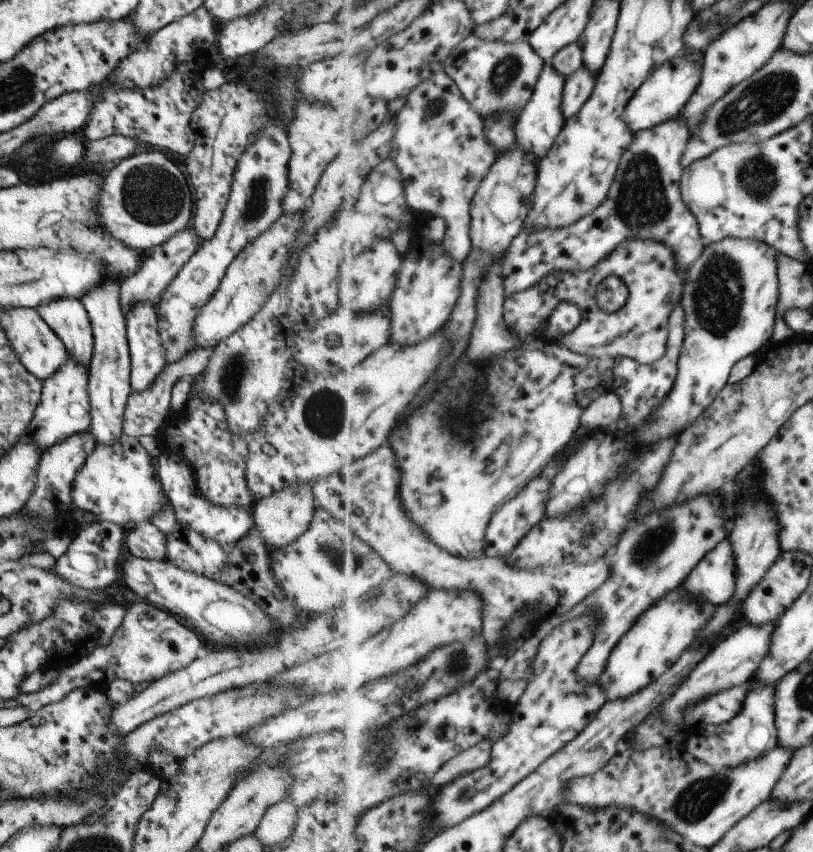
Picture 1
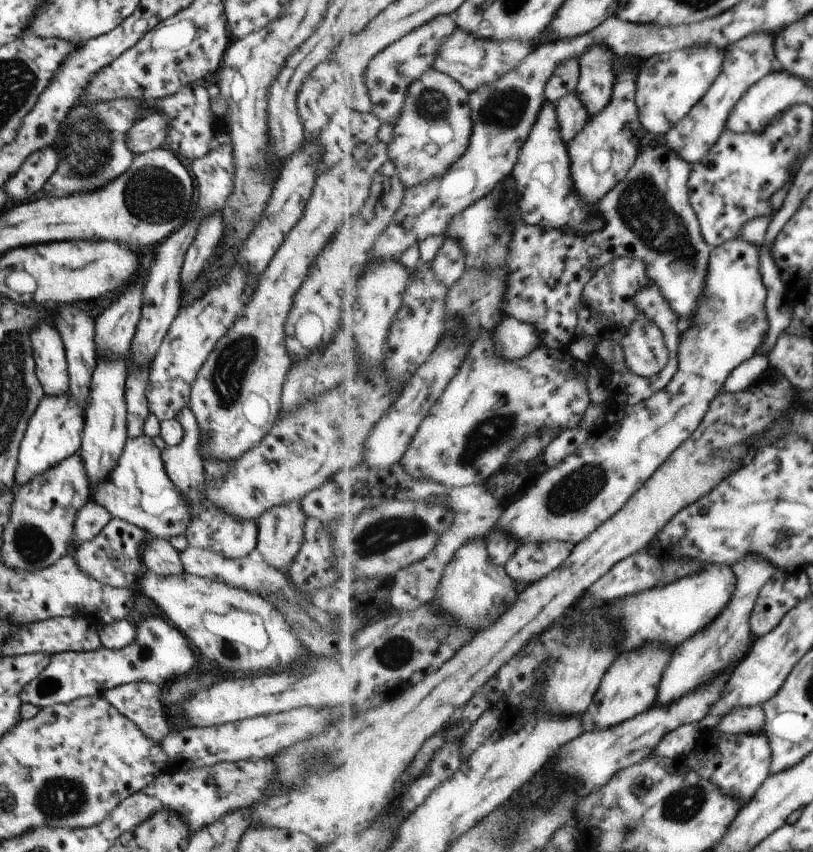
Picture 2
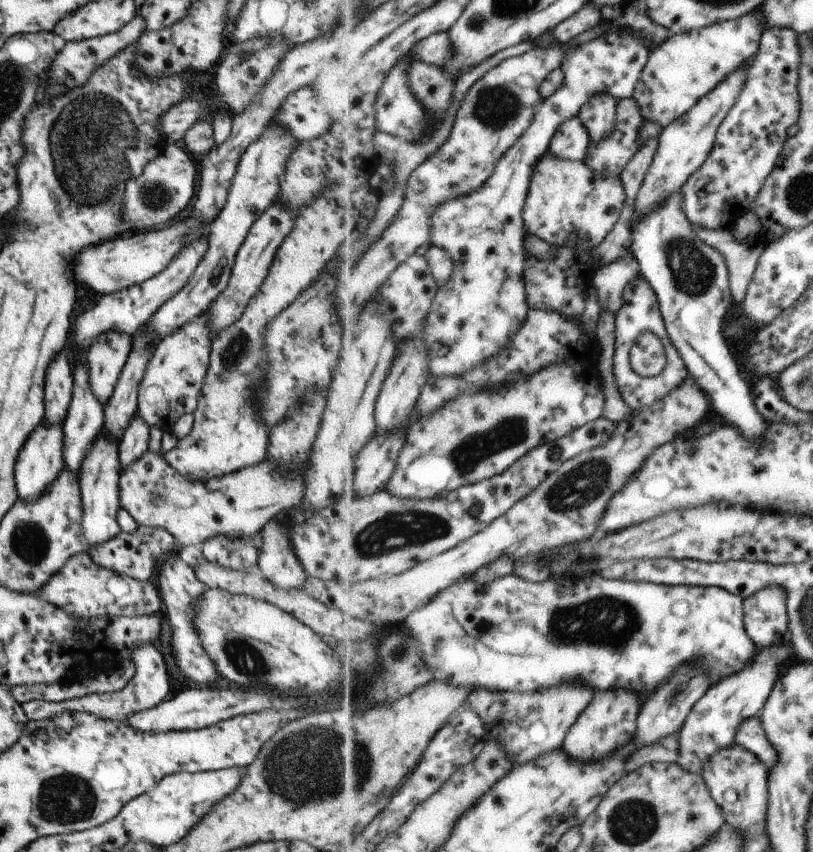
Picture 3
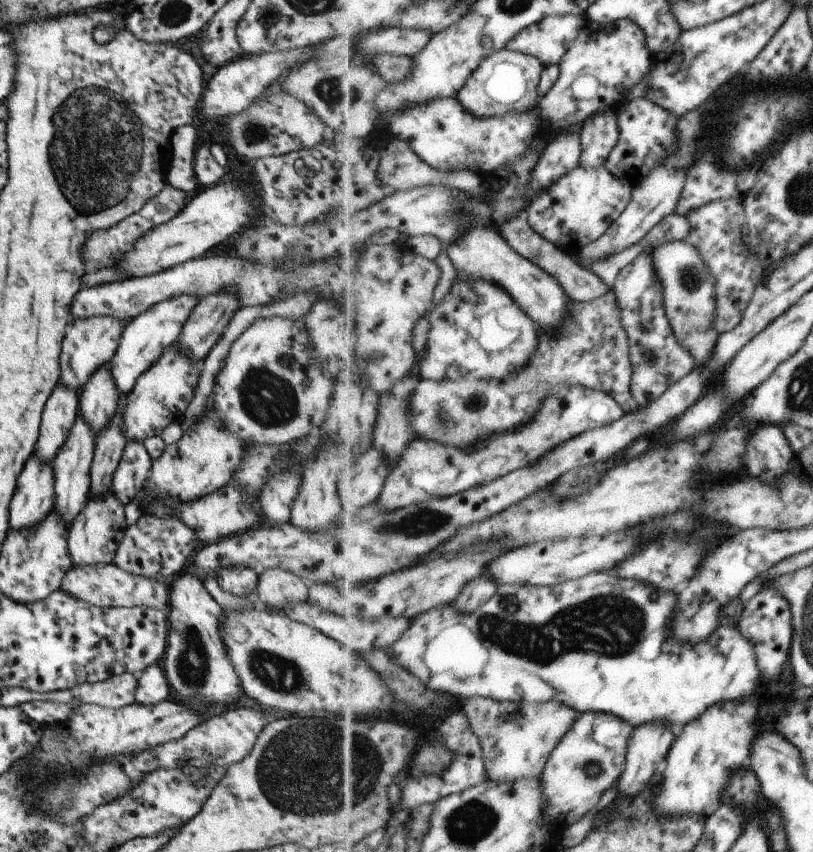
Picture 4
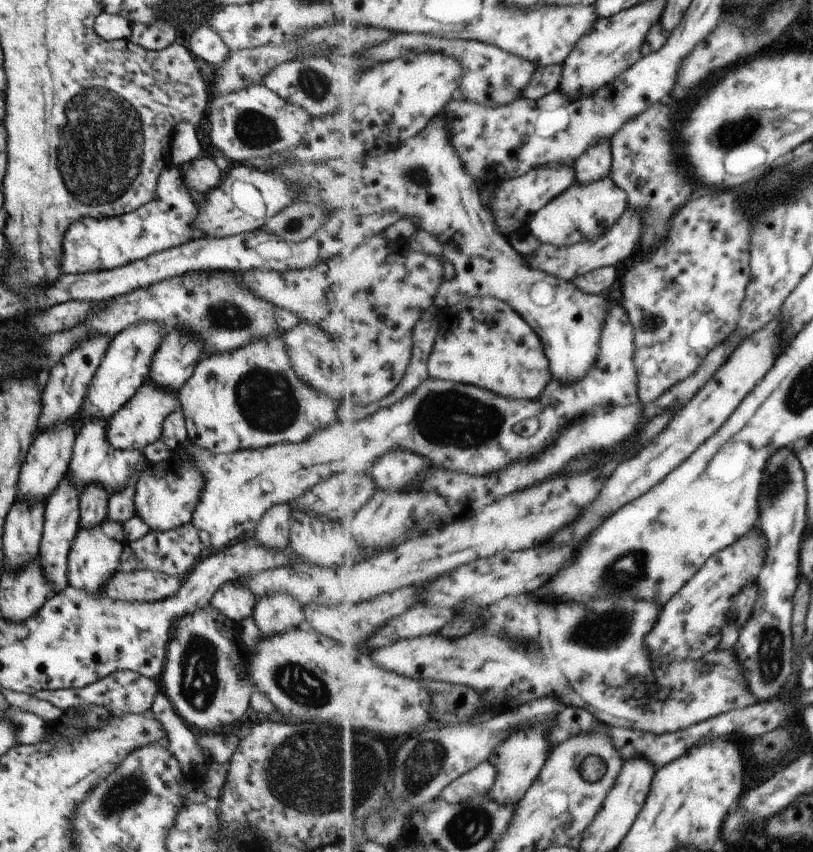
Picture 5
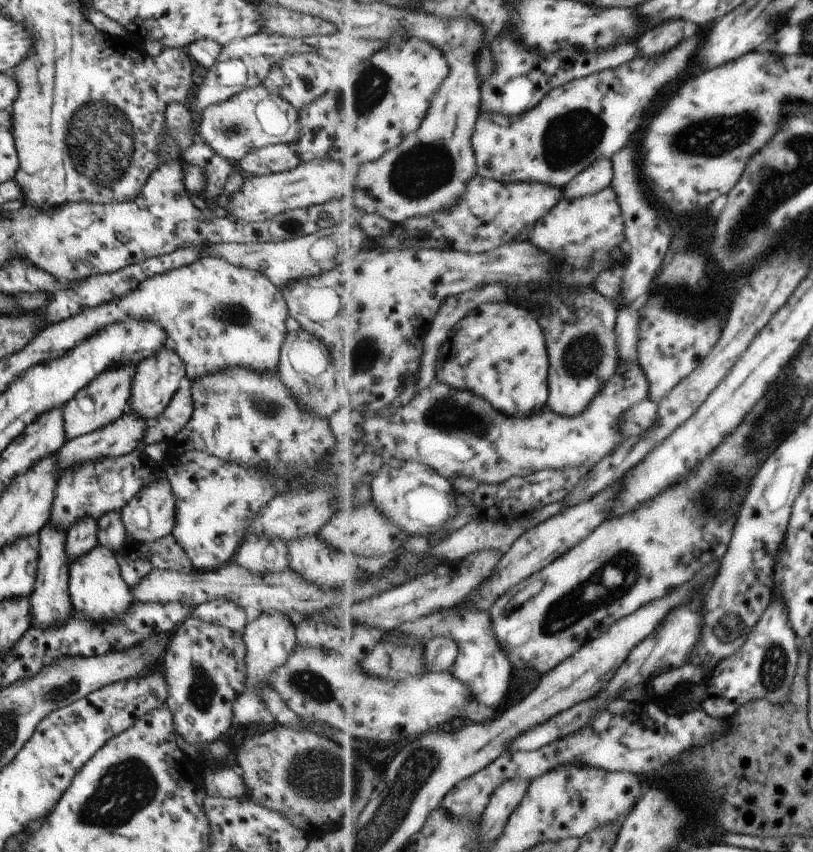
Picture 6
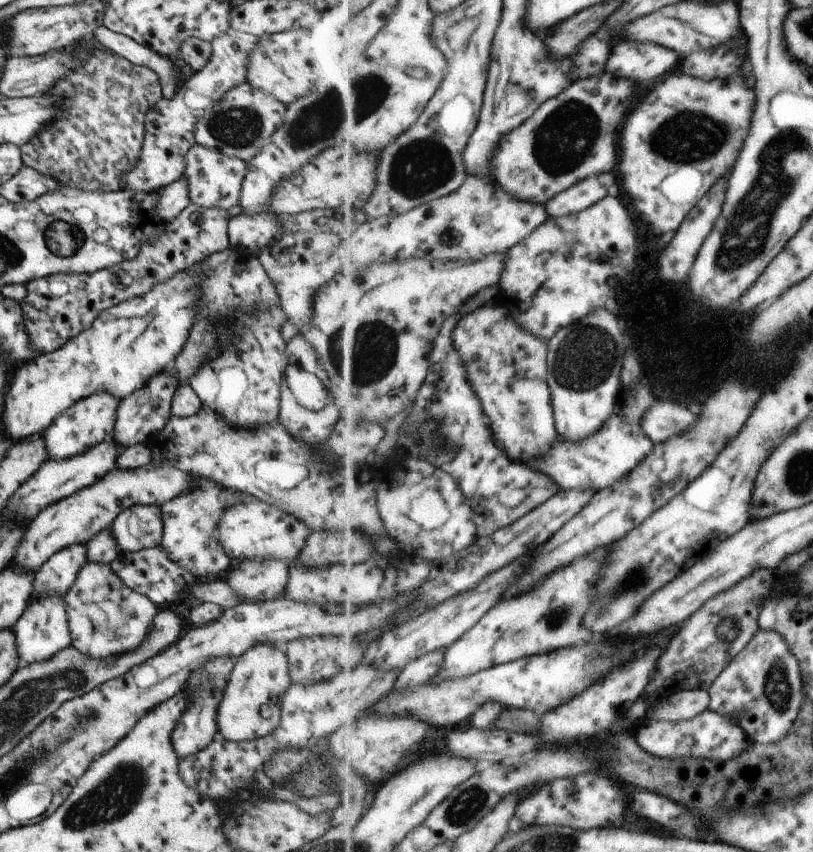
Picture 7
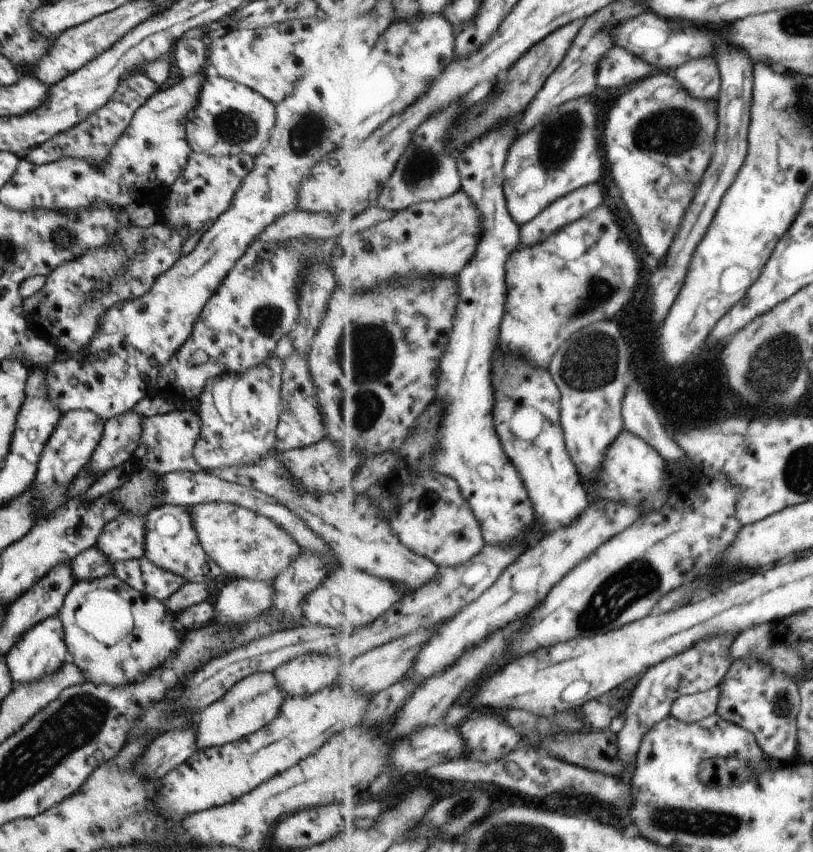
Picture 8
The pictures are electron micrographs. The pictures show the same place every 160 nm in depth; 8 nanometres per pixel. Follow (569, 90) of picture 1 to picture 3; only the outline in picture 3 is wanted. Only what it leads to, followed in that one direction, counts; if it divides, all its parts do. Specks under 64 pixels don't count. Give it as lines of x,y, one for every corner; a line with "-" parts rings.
575,115
559,125
558,132
551,141
550,152
564,159
583,161
590,141
588,128

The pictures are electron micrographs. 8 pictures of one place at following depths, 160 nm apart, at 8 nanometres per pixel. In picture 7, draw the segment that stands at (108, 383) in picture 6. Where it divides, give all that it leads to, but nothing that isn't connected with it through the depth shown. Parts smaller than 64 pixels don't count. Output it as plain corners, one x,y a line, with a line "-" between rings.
106,392
93,393
89,397
82,398
69,406
65,412
55,417
52,424
45,432
45,448
49,452
49,458
67,458
82,453
94,444
99,444
112,438
116,408
119,399

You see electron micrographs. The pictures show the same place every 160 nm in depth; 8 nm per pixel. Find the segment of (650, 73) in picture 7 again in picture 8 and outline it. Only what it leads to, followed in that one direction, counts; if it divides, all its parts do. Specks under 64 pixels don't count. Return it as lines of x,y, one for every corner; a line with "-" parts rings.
613,48
599,64
599,86
601,88
625,88
633,82
639,82
653,72
653,66
643,58
635,56
629,50

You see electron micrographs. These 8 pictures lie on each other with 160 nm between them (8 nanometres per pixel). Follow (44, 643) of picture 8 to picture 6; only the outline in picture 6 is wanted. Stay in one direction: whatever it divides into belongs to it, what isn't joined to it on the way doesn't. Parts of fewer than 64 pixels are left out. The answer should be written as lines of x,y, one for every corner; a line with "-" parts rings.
49,522
39,530
39,556
37,556
37,578
29,594
30,624
33,627
49,627
63,623
71,612
68,595
68,558
66,557
66,531
55,528

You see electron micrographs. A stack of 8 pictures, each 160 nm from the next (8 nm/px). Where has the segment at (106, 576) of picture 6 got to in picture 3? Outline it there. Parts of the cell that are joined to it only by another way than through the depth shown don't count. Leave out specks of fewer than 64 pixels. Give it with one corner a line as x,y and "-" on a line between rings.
103,426
101,433
99,433
94,441
91,441
90,448
86,450
86,453
82,458
82,466
78,470
78,487
80,488
80,501
82,504
80,525
83,533
83,542
85,542
85,550
87,552
91,547
95,545
102,545
110,540
110,538
116,537
116,534
121,531
116,523
116,512
119,510
118,505
118,478
121,471
120,462
118,459
118,442
111,437
108,437
103,433

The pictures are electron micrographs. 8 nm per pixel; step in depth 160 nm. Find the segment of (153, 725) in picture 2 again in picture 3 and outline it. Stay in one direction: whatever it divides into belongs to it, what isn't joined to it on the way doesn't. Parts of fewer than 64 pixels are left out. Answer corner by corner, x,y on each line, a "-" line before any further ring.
141,643
131,649
130,658
133,661
135,670
132,679
117,692
92,694
78,699
71,699
60,703
48,703
43,701
29,701
21,704
22,711
25,713
28,721
45,720
53,715
62,712
88,712
95,716
106,719
126,719
129,715
139,711
150,709
163,701
169,692
167,685
167,674
165,673
165,664
161,654
153,647
151,643

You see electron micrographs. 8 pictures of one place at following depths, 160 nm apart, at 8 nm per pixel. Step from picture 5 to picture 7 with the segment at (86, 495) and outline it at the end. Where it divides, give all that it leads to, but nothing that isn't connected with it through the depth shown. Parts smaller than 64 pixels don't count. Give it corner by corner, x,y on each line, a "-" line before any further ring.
83,543
64,546
54,552
35,574
31,599
49,593
63,596
86,561
86,545

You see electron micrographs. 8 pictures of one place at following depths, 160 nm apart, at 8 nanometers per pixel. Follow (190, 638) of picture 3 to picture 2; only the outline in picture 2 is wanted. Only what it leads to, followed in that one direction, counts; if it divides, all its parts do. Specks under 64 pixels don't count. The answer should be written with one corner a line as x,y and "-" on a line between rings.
150,537
140,552
144,569
159,576
178,575
183,572
178,551
171,547
167,539

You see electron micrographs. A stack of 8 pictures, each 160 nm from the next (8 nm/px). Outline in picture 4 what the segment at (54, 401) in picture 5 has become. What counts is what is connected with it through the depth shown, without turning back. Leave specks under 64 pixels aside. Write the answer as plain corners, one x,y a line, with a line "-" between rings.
95,316
95,318
81,318
81,320
77,318
71,324
67,324
65,338
61,342
61,354
59,354
61,382
69,388
83,386
95,369
113,356
125,324
127,322
124,320
117,320
111,316

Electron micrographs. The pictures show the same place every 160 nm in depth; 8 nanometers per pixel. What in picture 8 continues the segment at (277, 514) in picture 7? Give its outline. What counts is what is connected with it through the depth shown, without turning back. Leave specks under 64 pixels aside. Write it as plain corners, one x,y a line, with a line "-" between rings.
205,503
191,507
190,517
201,548
223,574
235,579
273,580
301,548
291,535
269,517
231,503

